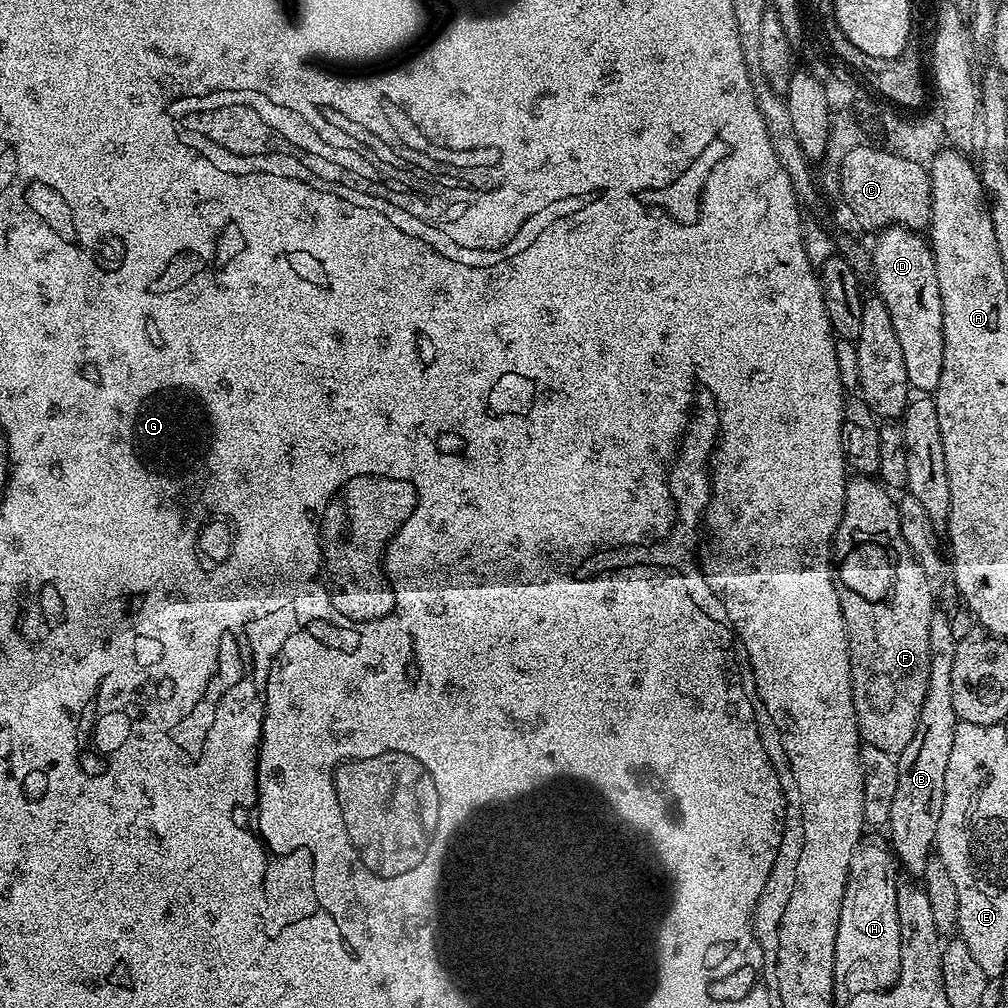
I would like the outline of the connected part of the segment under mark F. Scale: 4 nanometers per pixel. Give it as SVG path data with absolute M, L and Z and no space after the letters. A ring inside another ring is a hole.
M856 474L849 479L844 517L836 531L840 565L835 565L834 575L842 618L846 622L852 701L860 739L870 746L878 746L878 750L898 754L906 750L910 738L914 738L922 702L926 702L926 686L930 682L930 618L934 605L929 573L916 561L902 538L900 509L892 496L893 493L871 475Z

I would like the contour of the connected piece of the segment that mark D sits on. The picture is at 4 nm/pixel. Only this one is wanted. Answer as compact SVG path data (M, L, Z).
M893 226L885 228L875 237L876 248L871 249L872 271L876 276L875 295L890 310L890 319L894 321L894 331L898 333L898 343L902 346L902 358L906 362L906 378L917 393L935 393L942 378L942 354L944 353L944 327L942 326L942 294L938 286L938 270L934 262L931 243L924 240L919 231Z

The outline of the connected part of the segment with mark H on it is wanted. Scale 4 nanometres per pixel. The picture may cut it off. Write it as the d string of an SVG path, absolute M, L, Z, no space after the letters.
M883 839L867 840L856 845L840 907L832 971L837 993L884 992L894 987L900 973L902 942L896 893L898 861Z

